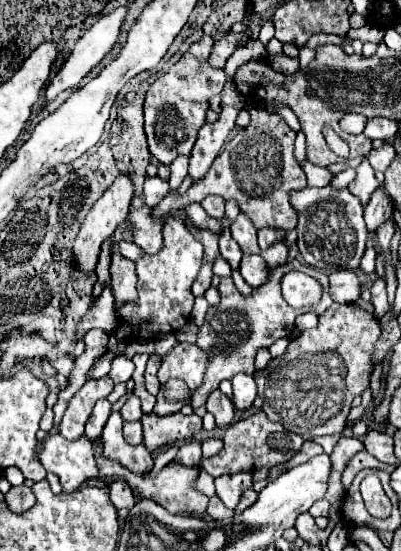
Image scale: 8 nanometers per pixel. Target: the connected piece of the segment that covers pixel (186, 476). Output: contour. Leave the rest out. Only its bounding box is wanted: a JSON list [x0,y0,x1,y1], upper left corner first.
[97,452,209,514]

